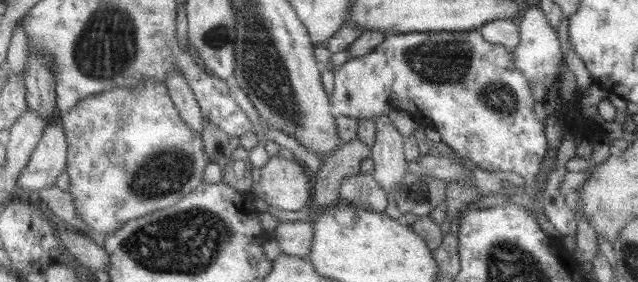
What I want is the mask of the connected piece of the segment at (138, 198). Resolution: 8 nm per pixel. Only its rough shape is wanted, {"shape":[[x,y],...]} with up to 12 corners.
{"shape":[[167,85],[62,114],[78,213],[101,240],[203,183]]}

